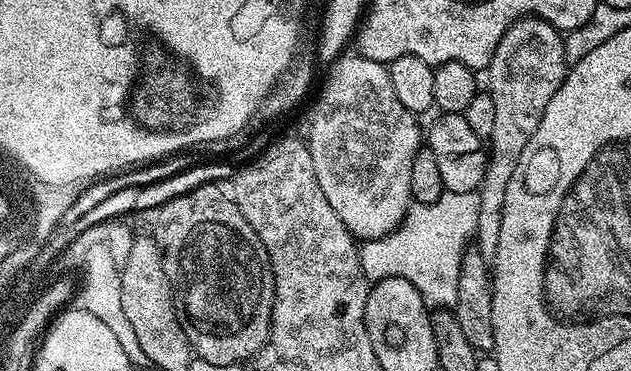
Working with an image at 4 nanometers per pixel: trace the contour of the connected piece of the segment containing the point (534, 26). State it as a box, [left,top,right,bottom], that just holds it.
[476,16,567,262]

